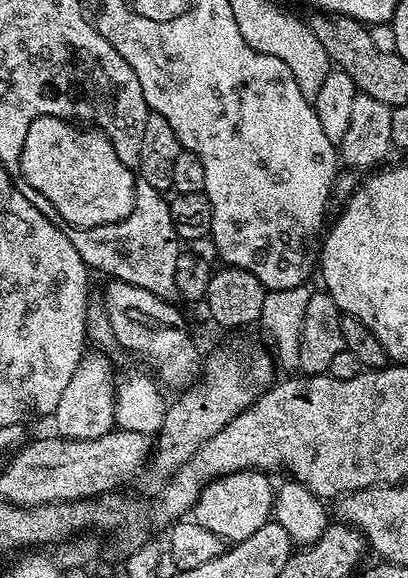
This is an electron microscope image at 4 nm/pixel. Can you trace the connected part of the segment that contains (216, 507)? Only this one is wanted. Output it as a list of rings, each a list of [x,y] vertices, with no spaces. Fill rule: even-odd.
[[[248,470],[221,475],[218,479],[211,480],[194,502],[193,521],[211,530],[216,537],[230,545],[252,537],[256,529],[272,519],[275,488],[272,483],[270,487],[270,479],[269,474]]]

